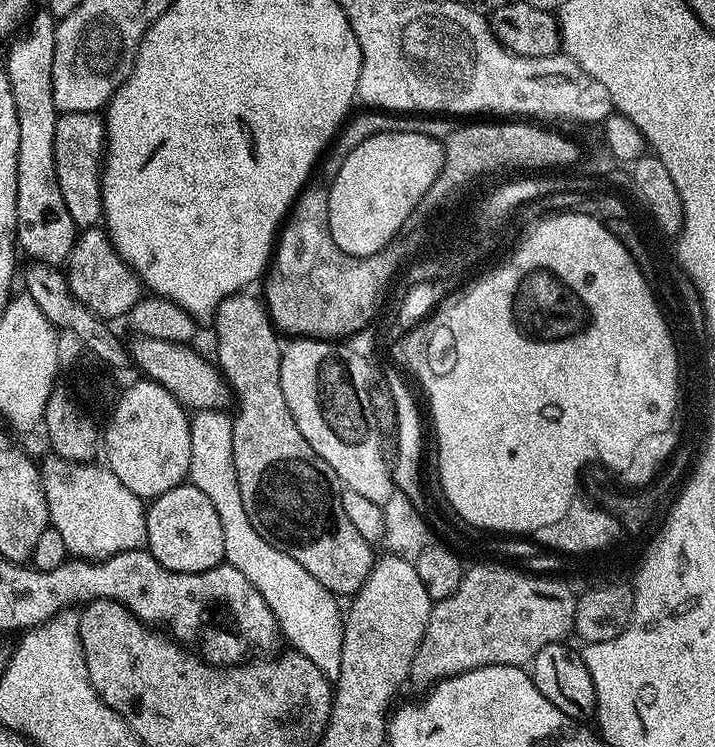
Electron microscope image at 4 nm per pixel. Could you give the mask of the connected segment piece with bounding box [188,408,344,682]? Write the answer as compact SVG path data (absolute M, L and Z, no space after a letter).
M205 408L197 411L190 420L190 466L188 480L218 510L222 522L222 542L224 543L224 560L242 570L246 578L266 598L276 615L280 635L289 640L295 651L301 652L329 680L335 681L342 670L342 638L344 637L344 616L342 604L329 588L322 586L302 562L294 562L290 554L270 546L246 518L246 506L242 506L242 494L238 486L238 474L234 470L234 442L232 441L232 416L219 408Z

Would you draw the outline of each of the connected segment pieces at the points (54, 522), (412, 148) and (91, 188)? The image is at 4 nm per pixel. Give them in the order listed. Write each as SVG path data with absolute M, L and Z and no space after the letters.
M48 454L40 464L50 526L62 534L69 557L109 560L114 554L144 548L148 542L146 504L134 495L106 466L76 463Z
M382 133L374 138L366 138L342 162L342 168L331 177L329 194L329 228L339 249L356 257L370 257L383 252L393 243L396 235L401 235L403 223L411 211L418 206L434 180L442 170L444 145L439 139L422 133Z
M61 112L54 126L54 174L58 174L58 190L62 190L62 202L70 210L70 218L77 229L94 228L101 223L100 174L102 153L106 147L103 119L95 112Z

